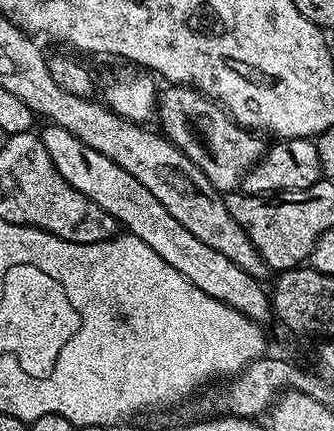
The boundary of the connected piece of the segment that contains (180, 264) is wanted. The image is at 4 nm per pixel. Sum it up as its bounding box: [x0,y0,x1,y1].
[41,124,272,324]

